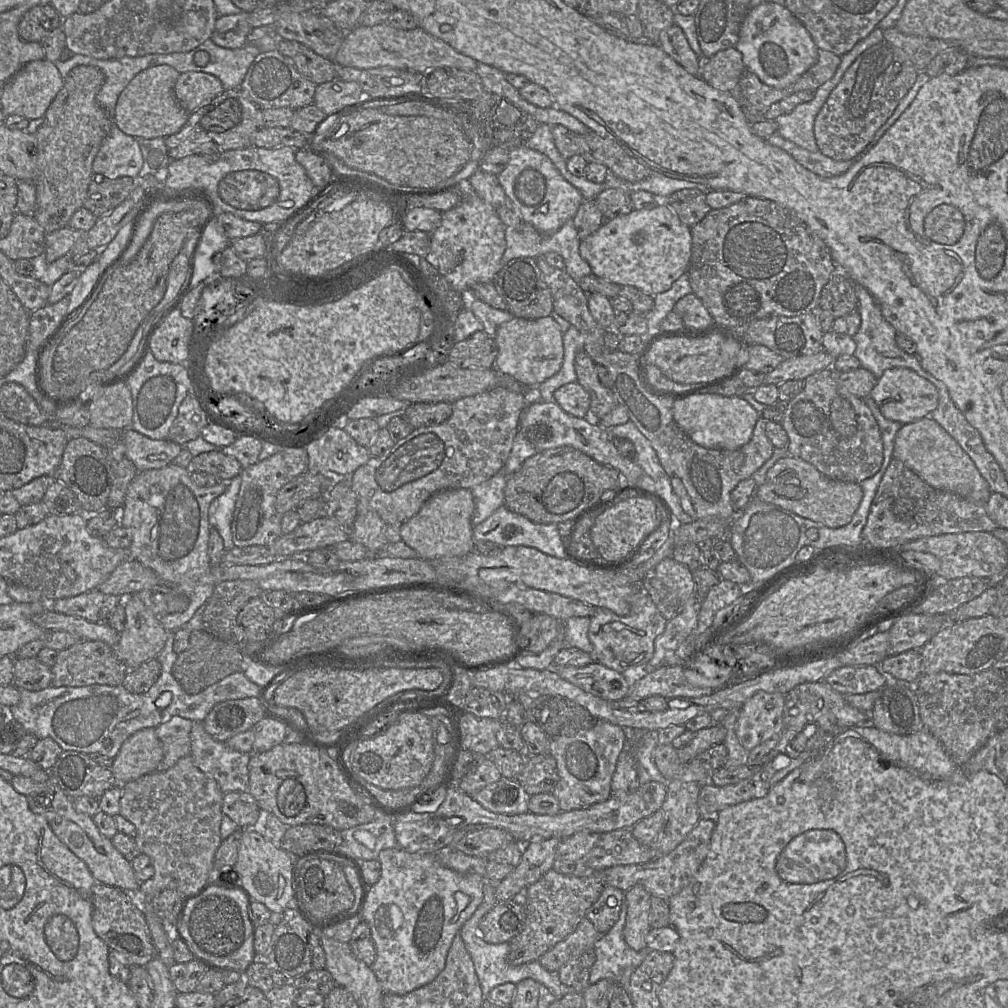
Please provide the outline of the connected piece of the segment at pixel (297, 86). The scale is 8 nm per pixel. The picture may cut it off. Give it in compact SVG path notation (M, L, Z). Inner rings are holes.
M276 49L261 52L250 65L240 86L242 92L261 109L299 109L313 103L317 85L304 78L294 63Z

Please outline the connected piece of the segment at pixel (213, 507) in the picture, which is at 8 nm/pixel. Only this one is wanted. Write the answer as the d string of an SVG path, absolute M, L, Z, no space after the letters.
M240 473L231 479L226 491L211 502L208 510L210 528L215 528L219 532L225 551L235 547L231 533L231 522L241 483Z

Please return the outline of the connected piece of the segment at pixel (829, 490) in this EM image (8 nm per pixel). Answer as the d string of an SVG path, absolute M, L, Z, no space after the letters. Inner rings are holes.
M789 456L778 460L766 474L765 482L757 488L756 497L830 528L847 525L863 497L859 483L827 478L815 466L800 458Z

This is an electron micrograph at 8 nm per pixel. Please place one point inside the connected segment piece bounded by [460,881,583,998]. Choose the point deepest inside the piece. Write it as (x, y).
(490, 961)

